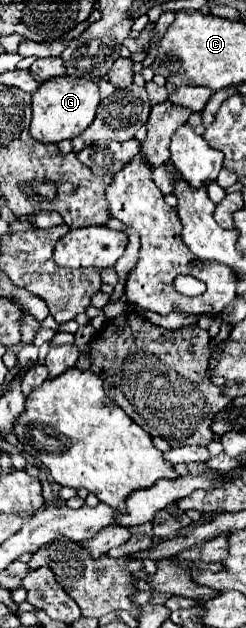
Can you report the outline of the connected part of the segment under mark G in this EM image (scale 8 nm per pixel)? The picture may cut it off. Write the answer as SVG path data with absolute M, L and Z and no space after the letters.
M58 76L50 78L40 84L40 88L32 94L32 122L30 122L30 134L38 142L60 142L60 140L72 140L74 136L82 134L94 120L96 108L100 104L98 96L98 84L84 78L72 78L72 76Z

